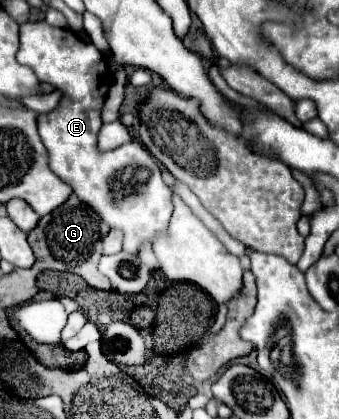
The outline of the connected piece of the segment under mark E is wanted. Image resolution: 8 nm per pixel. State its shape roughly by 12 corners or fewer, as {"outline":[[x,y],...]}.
{"outline":[[45,20],[17,60],[63,92],[37,116],[49,168],[123,250],[165,234],[173,192],[139,142],[97,146],[106,56]]}

